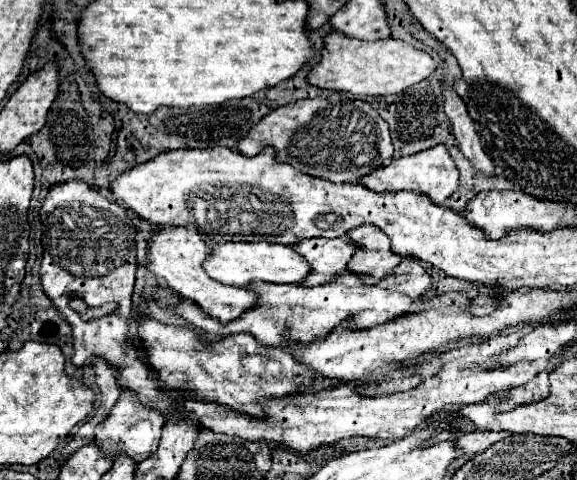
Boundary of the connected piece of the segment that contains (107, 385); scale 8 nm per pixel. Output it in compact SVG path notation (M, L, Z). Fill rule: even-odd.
M93 361L95 365L95 375L97 375L97 387L101 393L101 407L99 413L105 417L109 415L113 403L117 403L117 395L119 395L119 385L117 385L117 371L107 371L105 365L101 365L101 361Z

